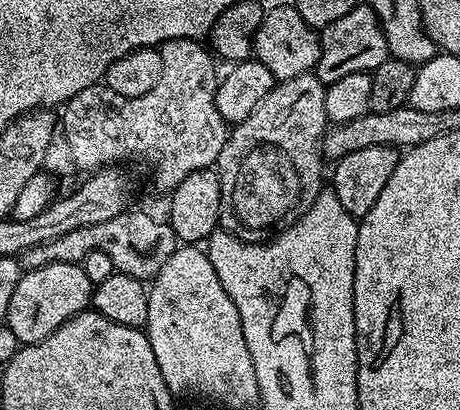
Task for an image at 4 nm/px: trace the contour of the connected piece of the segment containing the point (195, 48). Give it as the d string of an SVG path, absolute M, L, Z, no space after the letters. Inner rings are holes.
M188 38L166 40L158 49L162 56L162 80L158 80L146 96L127 98L109 93L108 98L103 98L97 92L83 90L67 102L64 118L62 114L62 134L64 130L72 162L78 169L95 172L109 164L124 164L127 158L149 158L156 165L157 188L171 192L190 172L207 170L215 163L230 133L229 123L222 120L216 107L217 59L207 45Z

